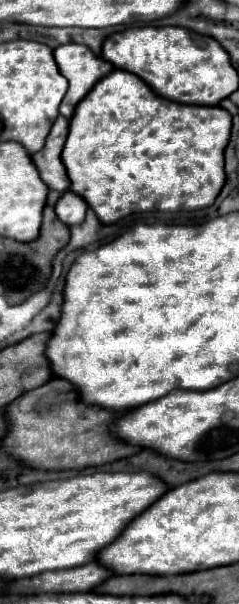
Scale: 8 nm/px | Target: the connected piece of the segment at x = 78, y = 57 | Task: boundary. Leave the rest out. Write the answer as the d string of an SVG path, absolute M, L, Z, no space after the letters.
M66 43L54 51L54 59L58 63L60 73L68 79L68 93L60 105L60 115L70 119L78 101L114 67L102 57L94 55L86 45Z

